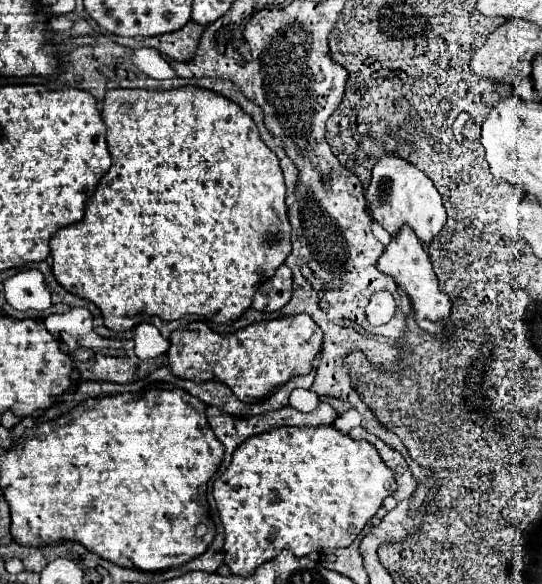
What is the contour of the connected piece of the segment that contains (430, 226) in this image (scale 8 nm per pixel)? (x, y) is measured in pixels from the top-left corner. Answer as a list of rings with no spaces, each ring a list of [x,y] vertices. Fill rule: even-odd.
[[[390,153],[382,159],[372,169],[372,183],[366,191],[366,201],[372,203],[368,209],[370,215],[390,233],[394,235],[402,225],[410,225],[418,239],[422,243],[430,243],[440,229],[444,227],[446,221],[446,211],[442,207],[442,197],[430,177],[414,167],[410,161]]]

